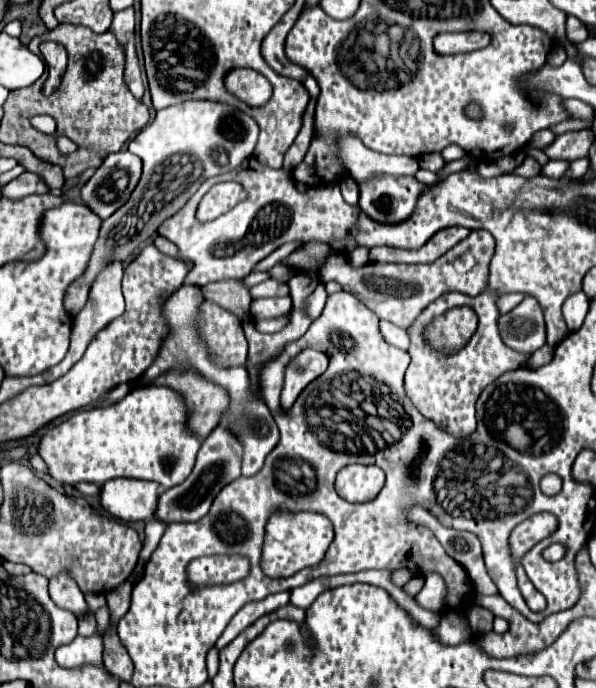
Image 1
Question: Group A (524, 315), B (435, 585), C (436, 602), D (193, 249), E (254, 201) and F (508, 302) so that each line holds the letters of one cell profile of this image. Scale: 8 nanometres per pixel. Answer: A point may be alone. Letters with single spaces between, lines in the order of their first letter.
A
B C
D E
F

